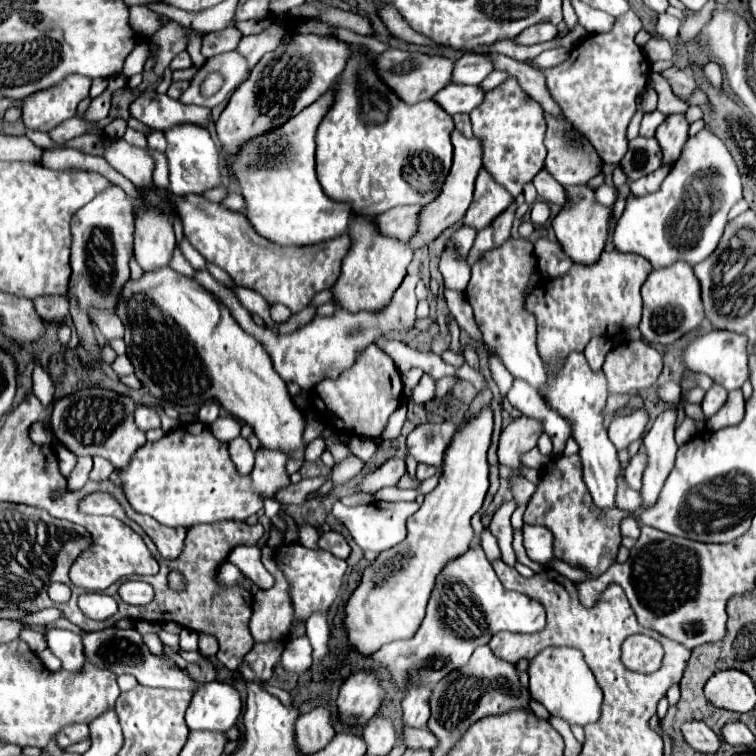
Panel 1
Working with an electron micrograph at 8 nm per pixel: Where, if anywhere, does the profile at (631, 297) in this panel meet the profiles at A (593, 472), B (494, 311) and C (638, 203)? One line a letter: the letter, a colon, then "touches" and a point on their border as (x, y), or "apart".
A: touches (568, 354)
B: touches (536, 330)
C: touches (638, 254)

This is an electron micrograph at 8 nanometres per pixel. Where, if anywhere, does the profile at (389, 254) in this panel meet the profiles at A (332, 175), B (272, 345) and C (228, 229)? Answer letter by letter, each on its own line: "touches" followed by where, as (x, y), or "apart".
A: touches (361, 217)
B: touches (368, 310)
C: touches (343, 260)

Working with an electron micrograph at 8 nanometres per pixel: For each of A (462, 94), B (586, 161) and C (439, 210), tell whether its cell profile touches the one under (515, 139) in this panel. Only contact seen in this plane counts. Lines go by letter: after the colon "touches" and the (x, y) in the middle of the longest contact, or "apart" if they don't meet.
A: touches (479, 104)
B: touches (543, 141)
C: touches (481, 147)

